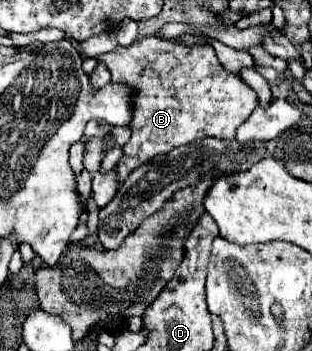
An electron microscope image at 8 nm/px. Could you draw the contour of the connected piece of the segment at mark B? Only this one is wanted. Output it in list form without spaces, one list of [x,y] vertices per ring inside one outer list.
[[[145,37],[141,41],[135,41],[129,47],[117,45],[111,53],[103,53],[97,59],[107,63],[107,69],[111,71],[111,77],[113,77],[111,81],[127,83],[137,89],[137,97],[133,101],[133,121],[129,125],[131,139],[125,143],[125,149],[123,149],[125,155],[119,161],[117,169],[109,171],[107,175],[93,177],[93,195],[99,207],[105,207],[113,199],[117,191],[117,183],[123,183],[135,167],[145,165],[151,157],[169,153],[173,147],[193,143],[195,139],[201,139],[201,137],[235,139],[237,127],[249,119],[249,113],[253,113],[255,107],[259,107],[257,93],[253,93],[253,89],[249,89],[249,85],[245,85],[239,75],[227,71],[219,63],[211,45],[183,45],[179,39],[165,41],[157,37]]]

